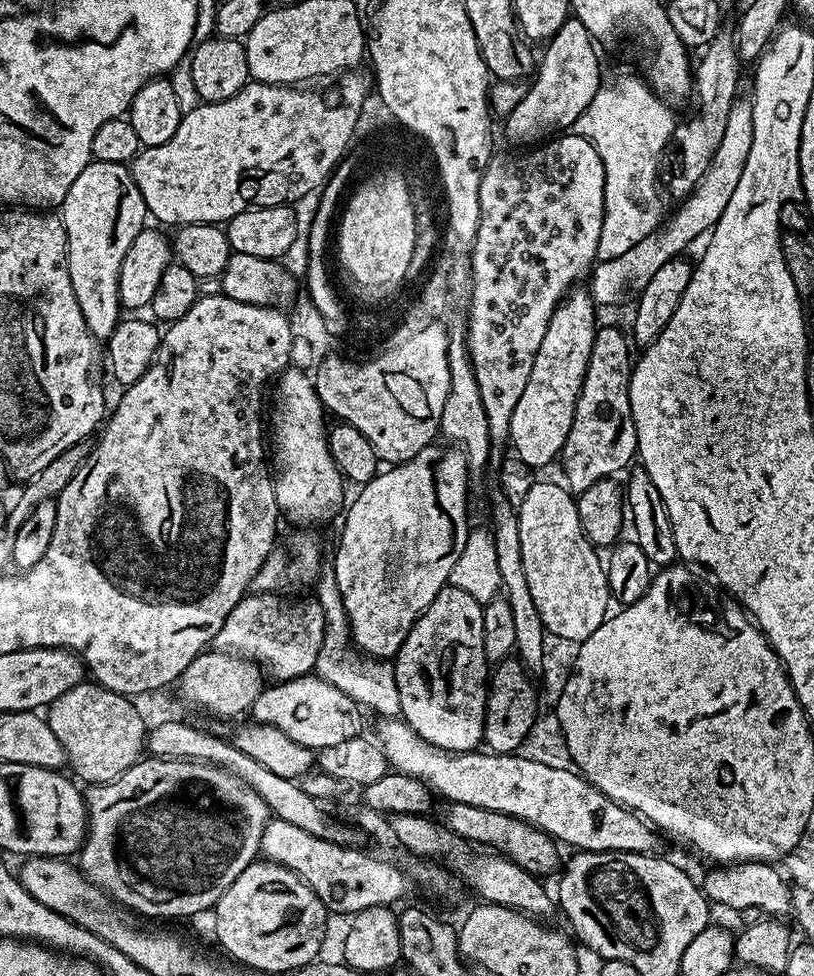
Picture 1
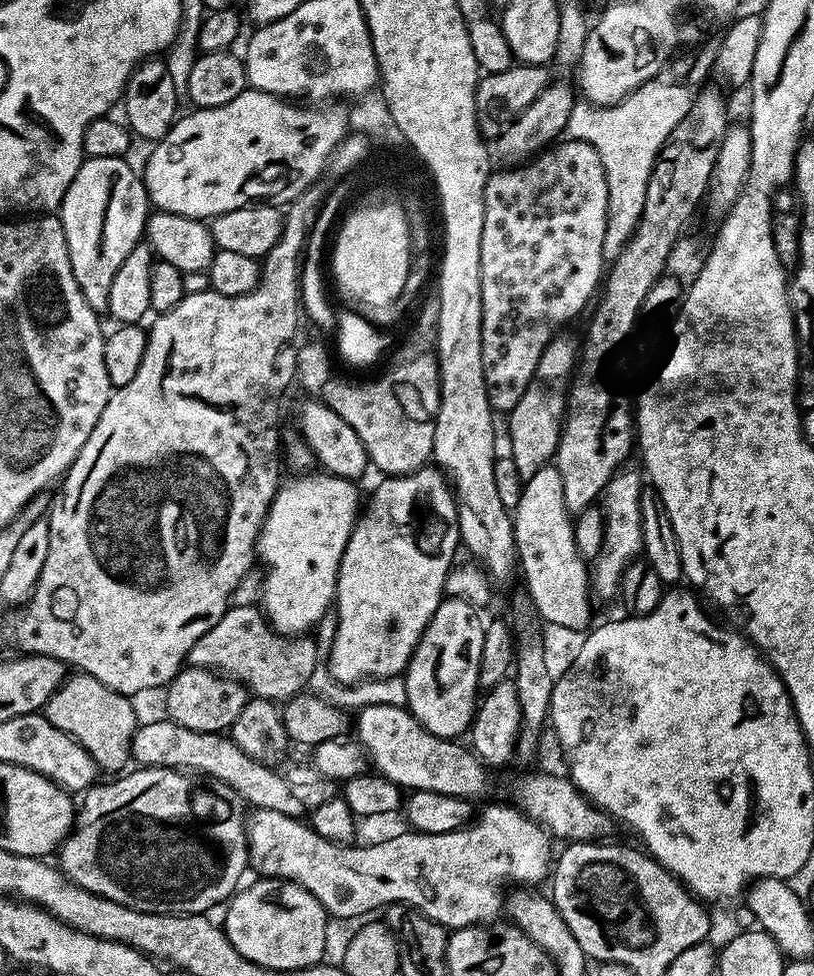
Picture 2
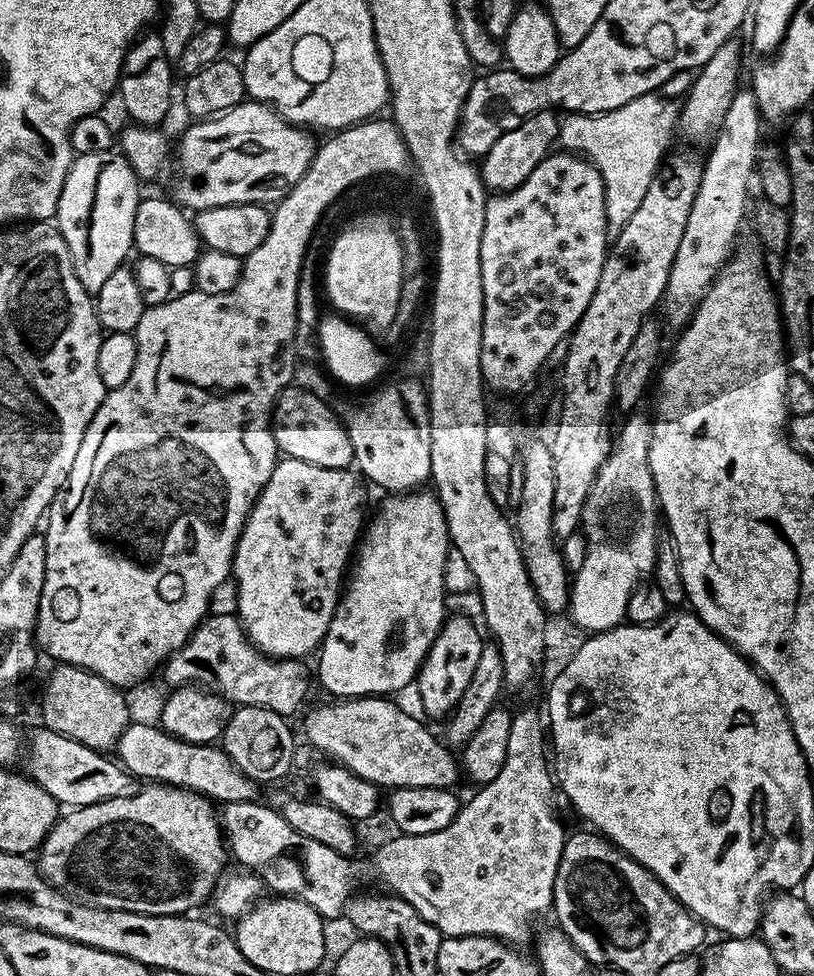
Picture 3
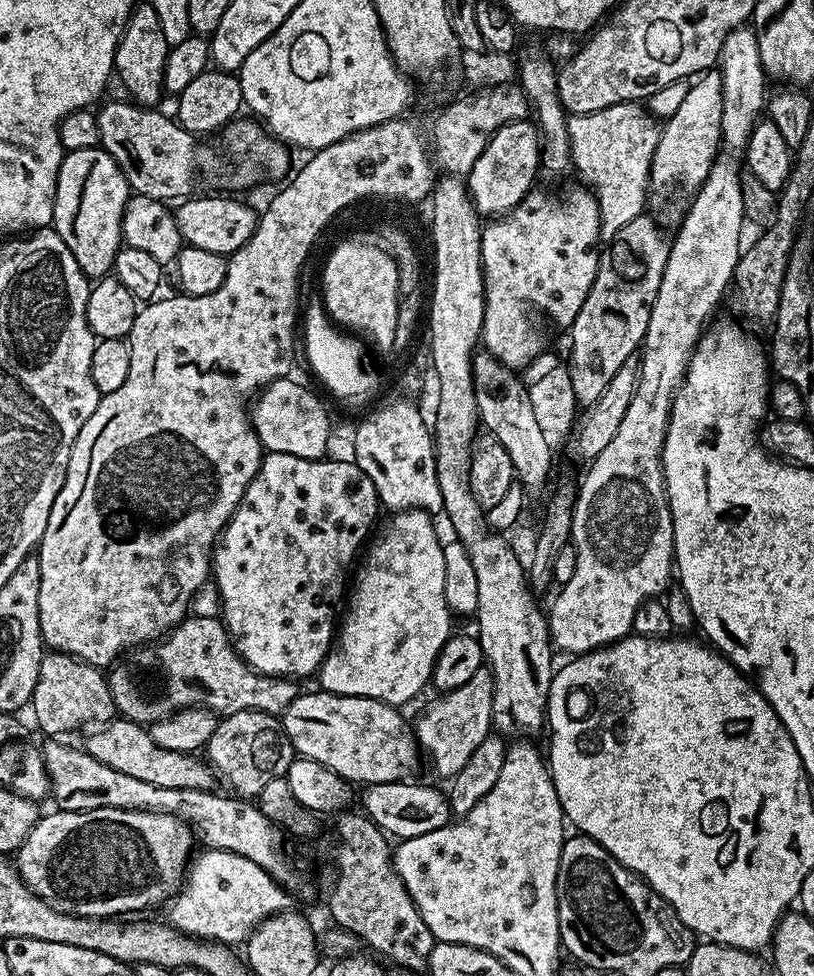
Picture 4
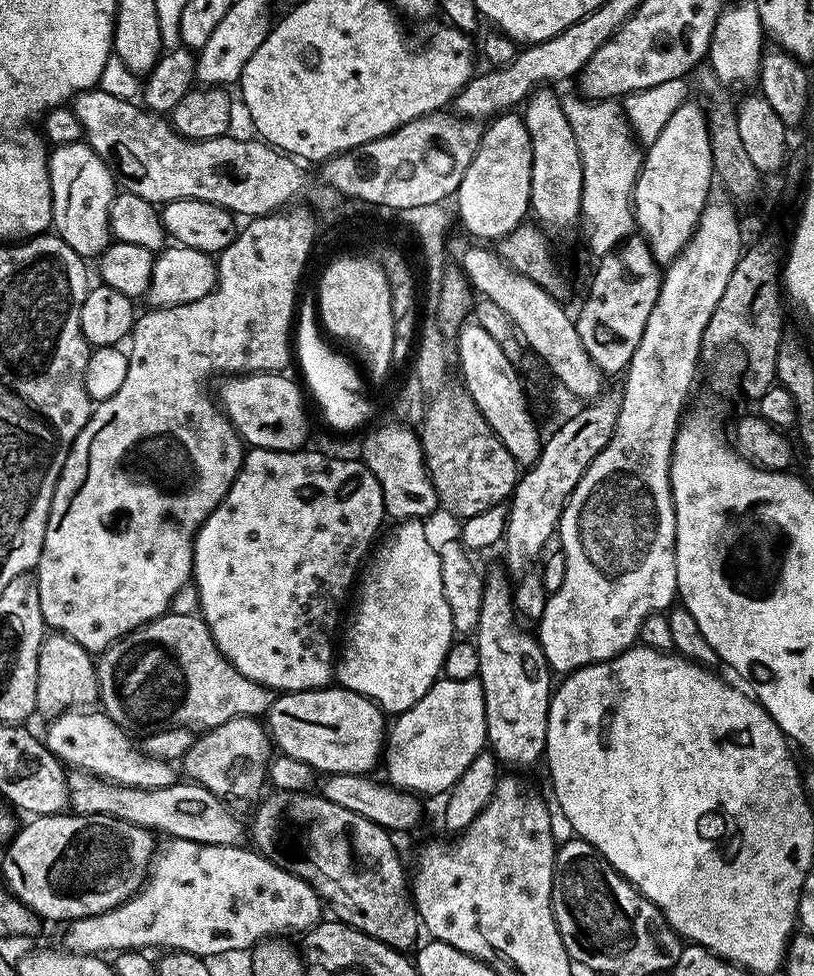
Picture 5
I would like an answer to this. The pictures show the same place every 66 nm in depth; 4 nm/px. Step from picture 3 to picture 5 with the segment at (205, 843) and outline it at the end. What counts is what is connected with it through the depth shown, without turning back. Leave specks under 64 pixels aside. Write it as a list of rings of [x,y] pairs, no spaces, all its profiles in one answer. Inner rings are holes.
[[[57,814],[54,816],[38,816],[29,819],[29,824],[19,829],[16,835],[8,841],[4,852],[4,876],[3,883],[7,884],[8,891],[23,902],[30,911],[35,912],[43,921],[64,920],[71,922],[81,920],[87,916],[101,916],[104,912],[109,912],[112,908],[117,908],[119,904],[124,904],[135,892],[139,892],[144,886],[144,881],[148,875],[150,861],[154,855],[152,848],[153,833],[142,826],[134,826],[130,822],[122,822],[122,818],[113,816],[81,816],[79,814]]]

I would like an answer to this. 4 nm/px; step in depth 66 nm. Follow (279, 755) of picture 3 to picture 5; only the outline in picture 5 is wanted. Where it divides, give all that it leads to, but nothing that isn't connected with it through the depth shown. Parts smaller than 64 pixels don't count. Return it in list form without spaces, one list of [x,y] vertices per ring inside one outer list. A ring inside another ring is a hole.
[[[235,716],[222,726],[201,731],[186,750],[182,772],[193,784],[201,784],[221,798],[252,796],[266,784],[268,764],[274,755],[274,745],[268,729],[257,717]]]

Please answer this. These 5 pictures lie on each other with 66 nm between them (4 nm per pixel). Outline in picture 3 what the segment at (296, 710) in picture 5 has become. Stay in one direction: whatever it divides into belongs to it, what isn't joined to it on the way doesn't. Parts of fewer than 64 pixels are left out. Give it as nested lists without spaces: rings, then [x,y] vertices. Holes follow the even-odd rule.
[[[383,695],[358,696],[309,707],[303,713],[304,736],[318,751],[325,752],[329,761],[349,768],[358,778],[366,778],[366,782],[381,789],[451,789],[456,772],[458,776],[458,760],[452,757],[453,749],[418,717],[403,712],[394,700]]]

